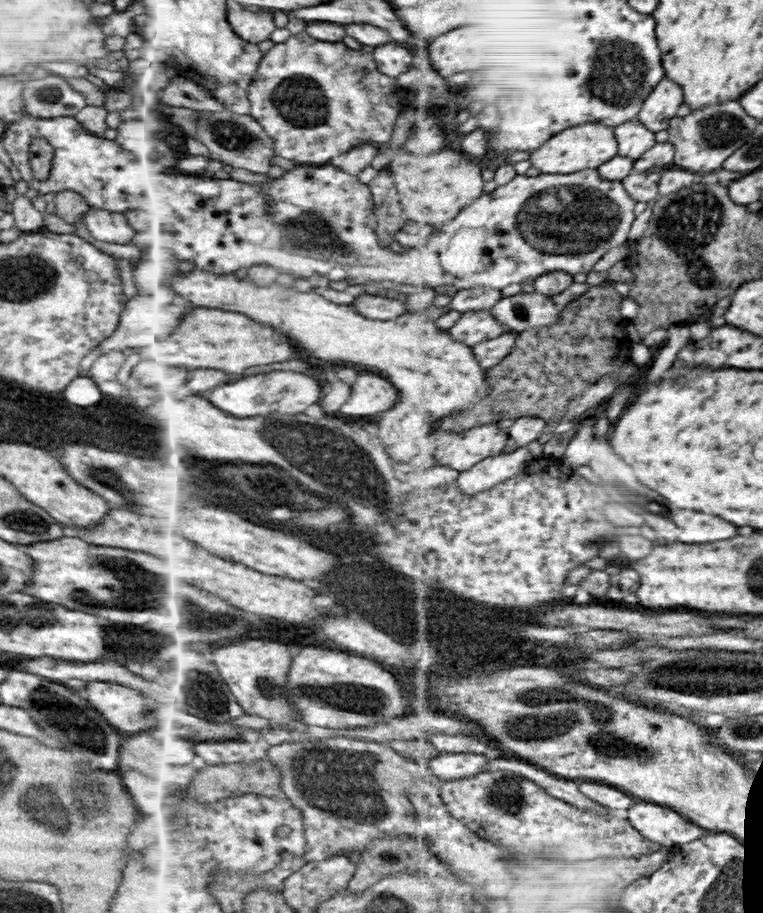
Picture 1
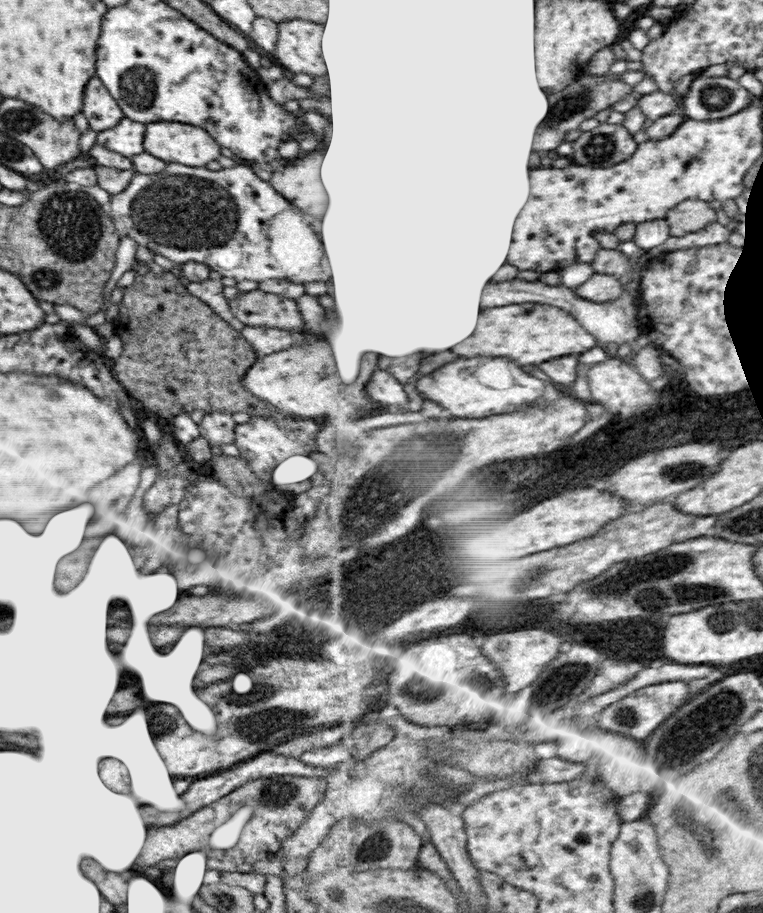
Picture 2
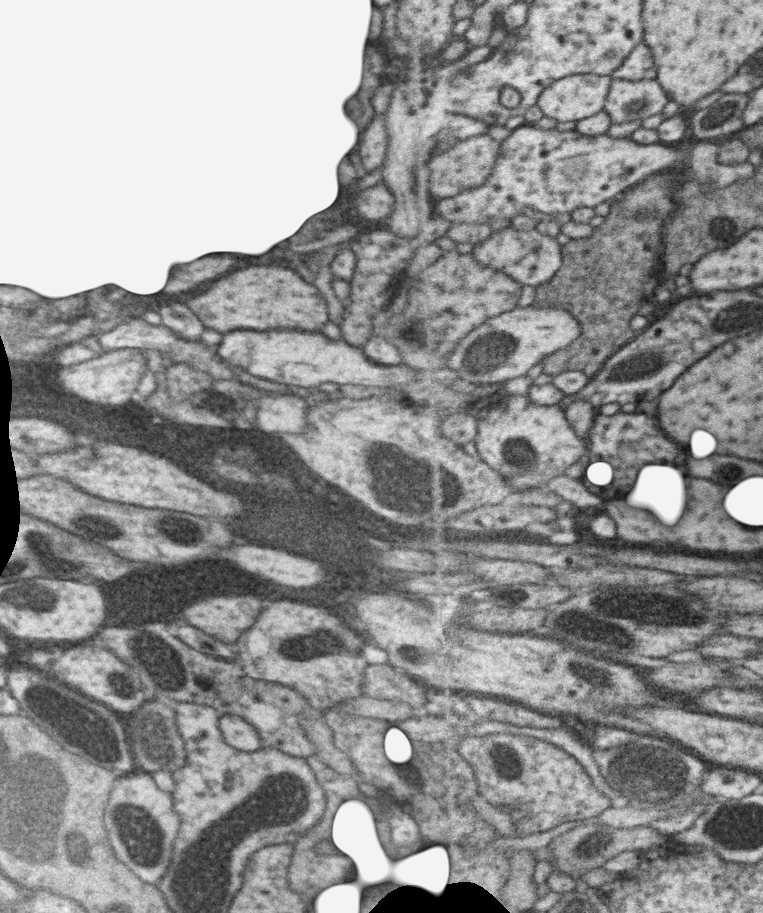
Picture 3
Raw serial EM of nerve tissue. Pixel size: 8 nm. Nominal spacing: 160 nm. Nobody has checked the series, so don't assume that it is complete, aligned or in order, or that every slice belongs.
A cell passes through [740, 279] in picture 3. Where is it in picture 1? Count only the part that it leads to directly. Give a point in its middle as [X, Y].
[762, 306]

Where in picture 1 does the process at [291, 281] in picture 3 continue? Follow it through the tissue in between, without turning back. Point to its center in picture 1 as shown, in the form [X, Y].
[208, 338]

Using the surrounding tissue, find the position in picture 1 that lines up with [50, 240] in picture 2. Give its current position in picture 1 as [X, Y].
[707, 248]

